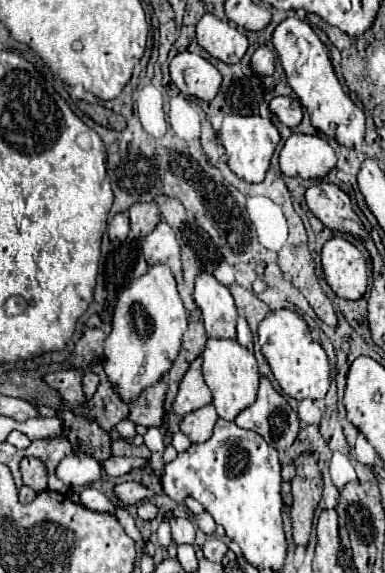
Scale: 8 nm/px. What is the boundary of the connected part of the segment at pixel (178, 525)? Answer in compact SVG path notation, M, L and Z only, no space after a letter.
M171 518L171 532L173 532L173 540L177 544L193 544L195 540L195 526L191 520L187 518Z

